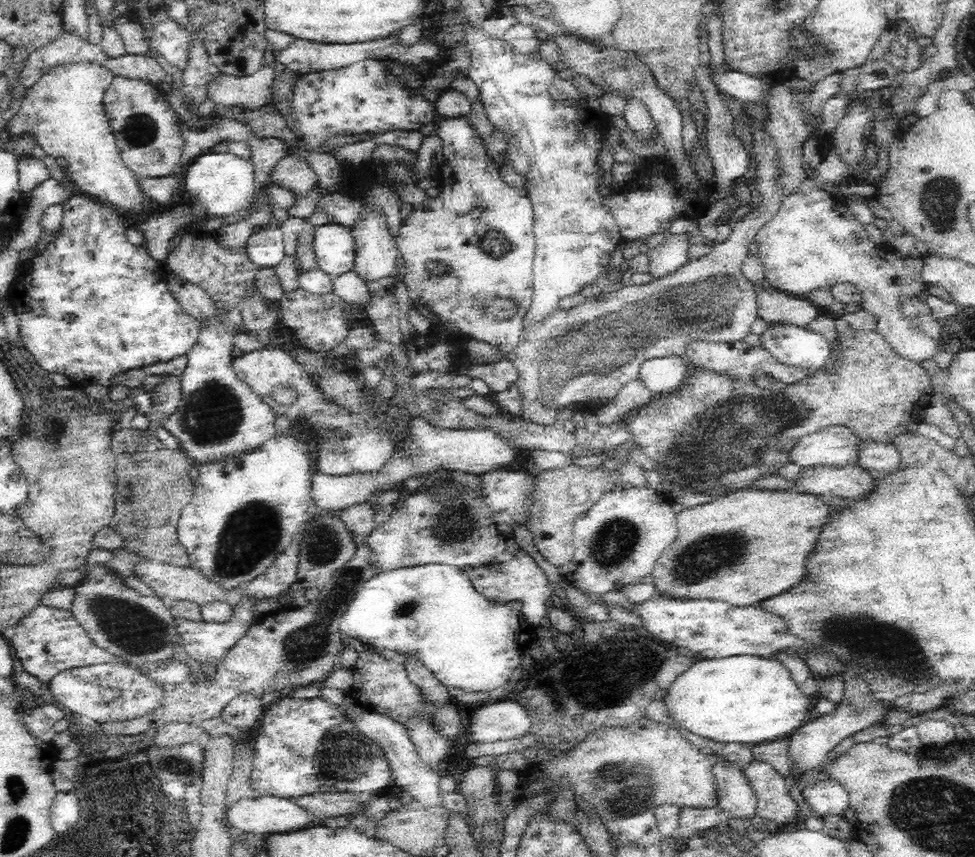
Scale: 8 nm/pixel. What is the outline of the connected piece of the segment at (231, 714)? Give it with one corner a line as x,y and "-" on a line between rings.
240,691
223,708
221,715
226,721
246,732
260,720
265,707
262,696
254,691

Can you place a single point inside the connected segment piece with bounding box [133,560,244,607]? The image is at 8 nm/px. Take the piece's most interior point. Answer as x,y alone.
169,583

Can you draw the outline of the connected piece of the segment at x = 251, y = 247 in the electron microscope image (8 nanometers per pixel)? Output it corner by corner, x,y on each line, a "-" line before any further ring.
276,223
256,227
245,246
247,259
260,269
273,268
284,257
283,232

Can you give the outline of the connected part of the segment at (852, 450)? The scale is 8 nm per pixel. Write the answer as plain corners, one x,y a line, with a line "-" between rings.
825,426
799,438
785,452
787,462
799,467
856,466
857,440
844,426

